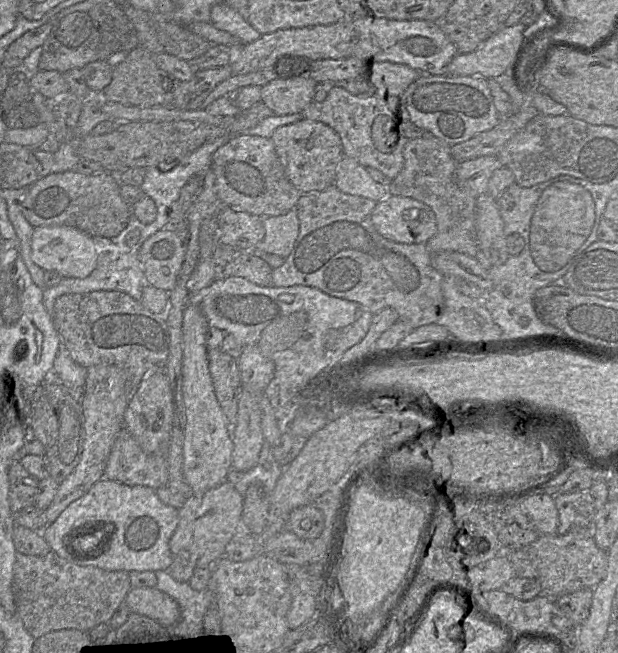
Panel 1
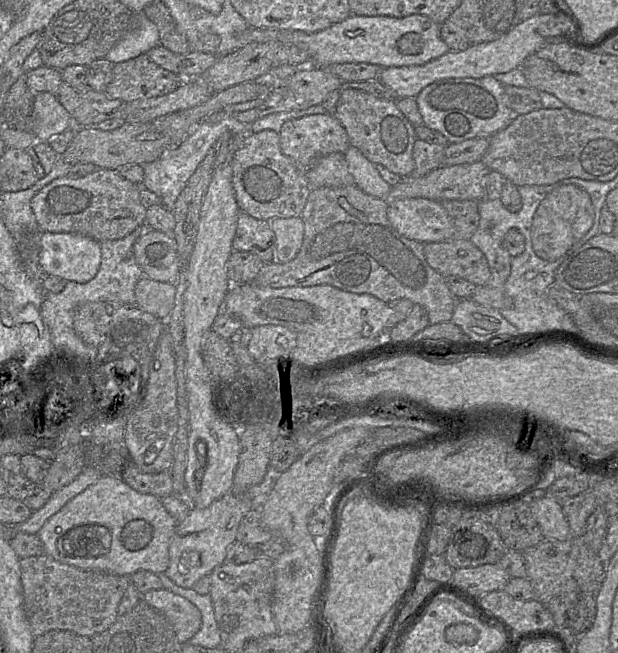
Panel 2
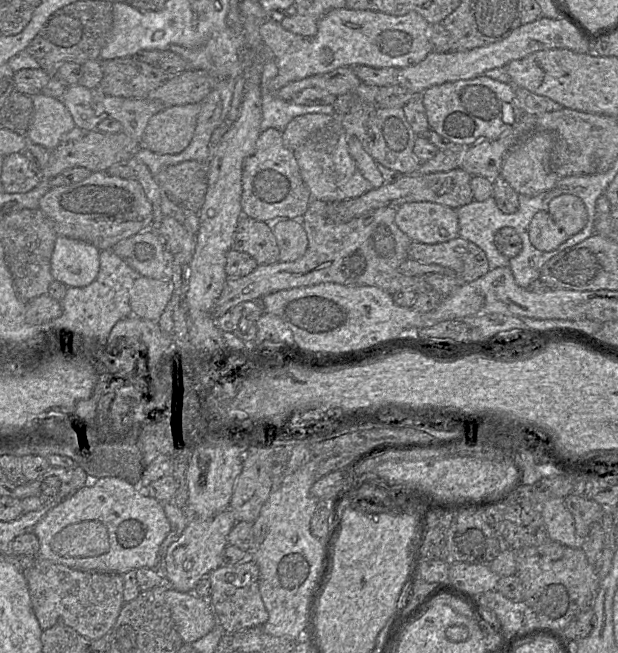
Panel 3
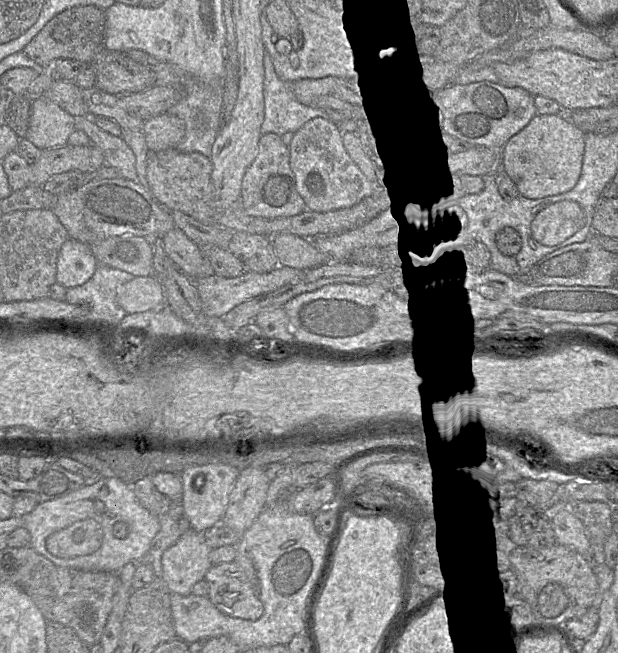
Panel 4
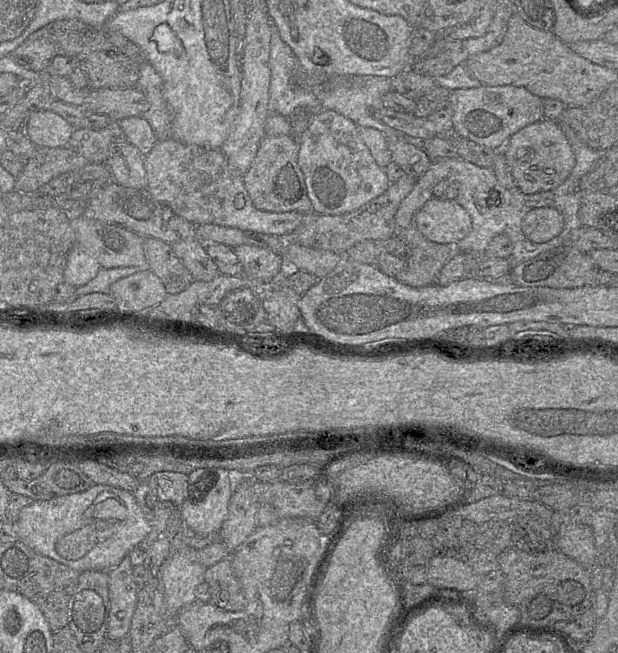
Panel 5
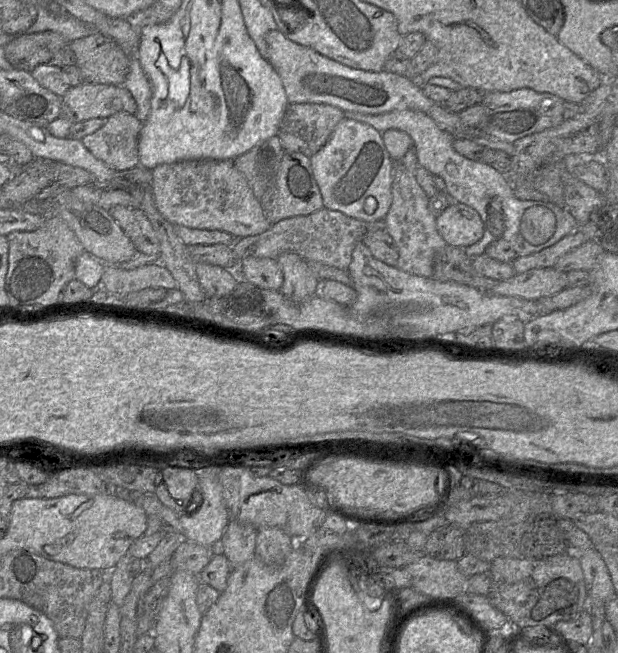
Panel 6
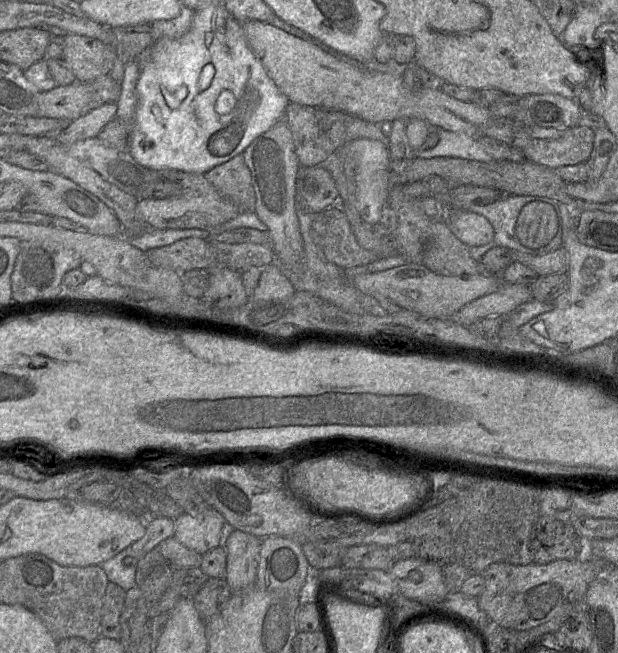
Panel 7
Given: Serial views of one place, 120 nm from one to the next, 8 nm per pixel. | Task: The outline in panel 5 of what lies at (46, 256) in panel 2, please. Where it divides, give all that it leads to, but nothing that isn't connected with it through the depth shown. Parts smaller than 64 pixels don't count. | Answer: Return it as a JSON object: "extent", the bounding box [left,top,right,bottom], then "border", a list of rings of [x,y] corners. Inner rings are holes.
{"extent":[63,244,100,288],"border":[[[75,244],[67,256],[63,282],[76,288],[83,286],[95,278],[100,268],[92,255]]]}

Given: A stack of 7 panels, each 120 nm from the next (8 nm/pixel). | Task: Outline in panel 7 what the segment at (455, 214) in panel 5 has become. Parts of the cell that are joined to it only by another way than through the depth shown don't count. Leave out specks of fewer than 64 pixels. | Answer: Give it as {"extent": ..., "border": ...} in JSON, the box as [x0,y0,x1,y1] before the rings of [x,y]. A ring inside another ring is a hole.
{"extent":[448,211,494,247],"border":[[[459,211],[455,222],[448,225],[453,234],[468,247],[483,246],[494,239],[494,228],[482,215]]]}

